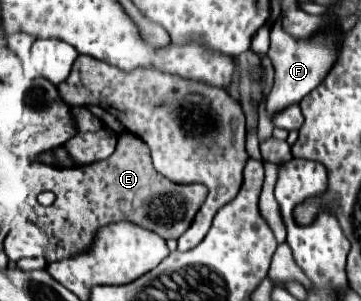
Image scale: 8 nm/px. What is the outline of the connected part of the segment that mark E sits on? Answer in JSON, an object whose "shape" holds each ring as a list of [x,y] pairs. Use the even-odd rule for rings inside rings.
{"shape":[[[129,131],[119,135],[119,143],[115,153],[109,159],[91,163],[91,165],[79,165],[79,167],[49,167],[43,163],[31,163],[25,171],[25,183],[29,185],[29,199],[21,205],[21,213],[35,223],[49,239],[47,243],[47,255],[45,259],[57,261],[57,259],[67,259],[69,255],[77,255],[89,247],[89,243],[95,237],[95,231],[103,225],[117,223],[117,221],[131,221],[139,227],[145,227],[163,239],[179,239],[191,225],[195,213],[203,205],[207,197],[207,187],[201,183],[191,183],[191,185],[177,185],[173,181],[167,181],[163,175],[159,175],[153,169],[149,147]],[[41,191],[53,191],[55,193],[55,203],[51,207],[43,207],[37,203],[37,195]]]}

